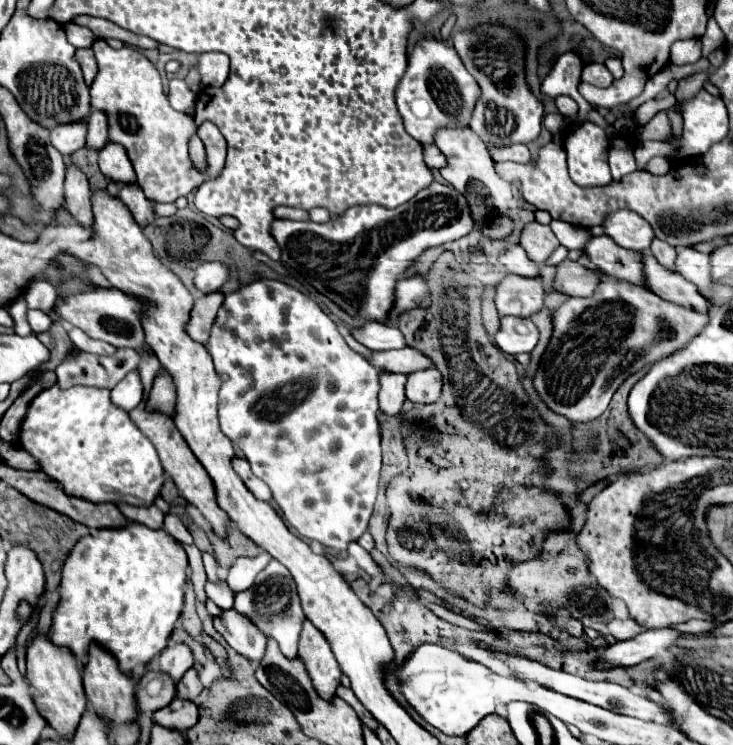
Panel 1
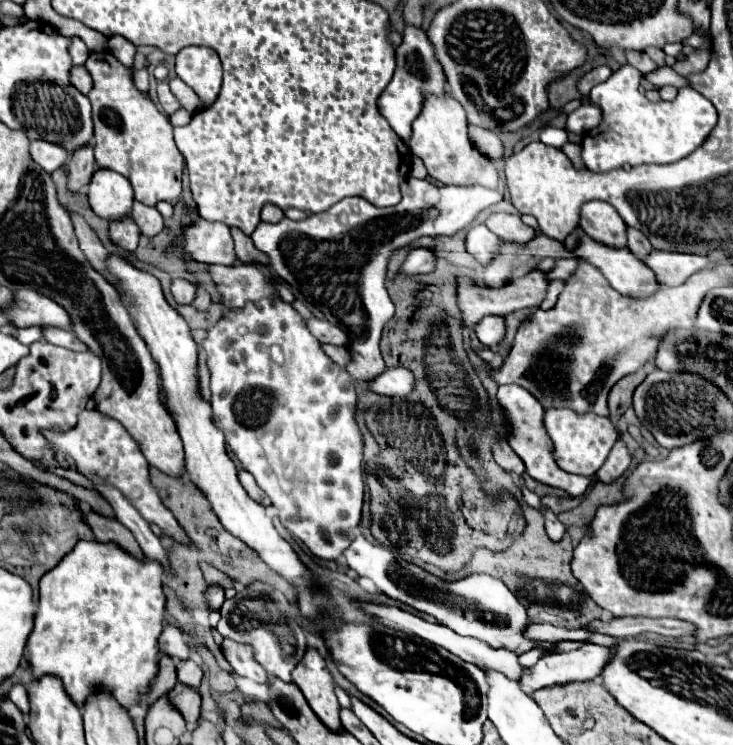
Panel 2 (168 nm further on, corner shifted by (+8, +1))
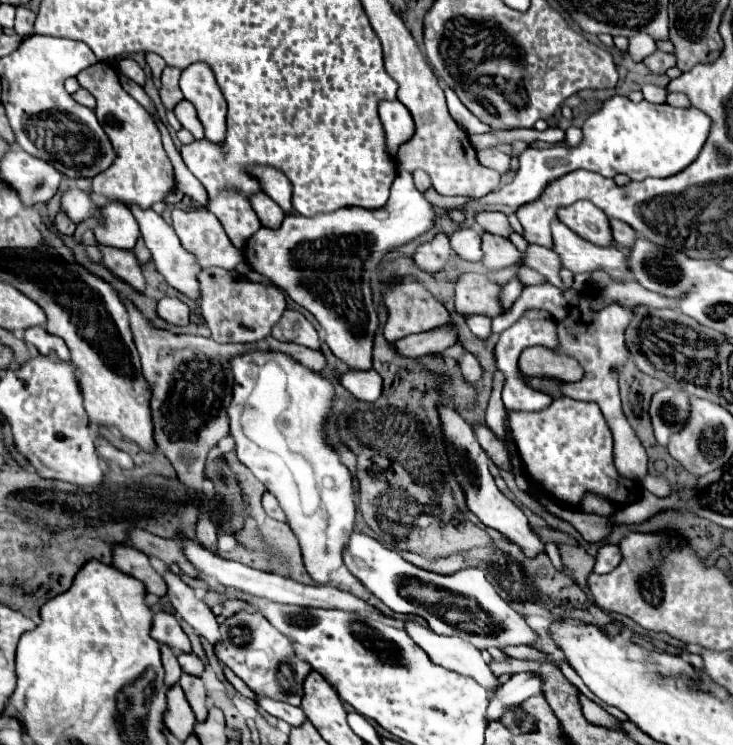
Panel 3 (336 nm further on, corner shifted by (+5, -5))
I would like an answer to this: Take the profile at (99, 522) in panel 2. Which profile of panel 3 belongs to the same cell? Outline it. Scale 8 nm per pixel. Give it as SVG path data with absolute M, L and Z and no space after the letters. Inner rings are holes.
M115 544L115 548L113 548L113 566L119 568L121 572L131 574L137 580L141 580L147 586L147 592L157 594L157 596L167 594L165 580L159 576L159 572L155 572L149 558L143 552L135 550L133 546Z

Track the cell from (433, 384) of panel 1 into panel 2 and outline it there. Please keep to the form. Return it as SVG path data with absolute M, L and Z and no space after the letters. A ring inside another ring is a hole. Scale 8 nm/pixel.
M386 368L374 380L368 380L366 386L368 390L382 396L404 396L412 392L414 378L404 368Z

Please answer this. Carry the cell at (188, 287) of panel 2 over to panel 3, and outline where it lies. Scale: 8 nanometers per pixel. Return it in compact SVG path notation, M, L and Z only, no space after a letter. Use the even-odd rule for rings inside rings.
M161 298L157 304L157 312L171 324L187 326L189 324L189 306L179 298Z

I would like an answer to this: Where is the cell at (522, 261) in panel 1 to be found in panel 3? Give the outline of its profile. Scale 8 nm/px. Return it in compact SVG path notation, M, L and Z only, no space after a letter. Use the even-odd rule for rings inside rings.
M463 228L451 236L451 248L457 256L469 262L481 262L483 250L481 250L481 234L473 228Z

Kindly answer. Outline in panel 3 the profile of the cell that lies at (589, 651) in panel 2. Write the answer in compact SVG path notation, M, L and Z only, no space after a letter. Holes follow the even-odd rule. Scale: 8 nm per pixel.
M521 672L511 676L509 682L503 684L503 688L491 696L489 708L487 708L487 720L499 720L503 714L503 708L523 704L527 698L541 694L543 682L539 676L531 676L531 672Z

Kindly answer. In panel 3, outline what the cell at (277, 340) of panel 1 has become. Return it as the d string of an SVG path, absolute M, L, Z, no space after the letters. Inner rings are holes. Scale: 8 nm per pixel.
M247 350L231 358L233 370L233 400L227 408L231 436L237 444L237 458L255 474L259 482L277 498L287 516L291 532L297 536L303 552L303 562L311 578L319 584L329 582L329 574L337 570L343 560L343 548L355 526L355 488L349 468L341 462L337 450L327 438L327 420L335 402L335 388L323 374L299 364L293 356L271 350ZM269 360L279 360L287 370L289 406L277 420L257 428L257 438L249 438L241 424L247 410L247 400L257 384L259 370Z

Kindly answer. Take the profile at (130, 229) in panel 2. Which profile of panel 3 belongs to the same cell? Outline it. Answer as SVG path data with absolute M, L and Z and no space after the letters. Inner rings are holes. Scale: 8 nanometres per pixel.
M99 246L101 254L103 254L103 264L107 268L113 270L113 274L117 274L119 278L123 278L127 284L131 284L137 290L145 290L145 278L141 272L141 264L137 260L137 256L127 250L117 250L117 248L107 248L107 246Z

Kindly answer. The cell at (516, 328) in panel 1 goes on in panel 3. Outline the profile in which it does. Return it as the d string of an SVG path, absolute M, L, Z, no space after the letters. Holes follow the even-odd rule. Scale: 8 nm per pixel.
M467 316L467 326L479 340L489 340L491 336L491 318L487 316Z

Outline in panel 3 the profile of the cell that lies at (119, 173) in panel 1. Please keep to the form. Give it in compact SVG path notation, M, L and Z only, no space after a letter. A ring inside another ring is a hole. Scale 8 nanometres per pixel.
M111 200L101 208L103 224L93 230L97 242L115 248L133 248L139 238L139 226L135 216L131 216L129 206L119 200Z

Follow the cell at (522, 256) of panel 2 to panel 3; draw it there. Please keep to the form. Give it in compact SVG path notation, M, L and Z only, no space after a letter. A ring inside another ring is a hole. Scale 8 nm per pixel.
M483 234L483 252L485 252L483 266L489 272L499 272L523 264L523 252L519 252L511 240L501 236Z

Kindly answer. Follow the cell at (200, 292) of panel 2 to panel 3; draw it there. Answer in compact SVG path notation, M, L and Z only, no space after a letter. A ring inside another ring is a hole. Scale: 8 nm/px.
M131 204L129 208L131 208L133 216L135 216L137 222L139 222L141 236L143 236L147 248L151 250L151 258L155 260L157 270L165 276L165 280L169 280L169 284L171 284L173 288L177 288L179 292L183 292L183 294L189 296L191 300L199 300L199 280L197 280L197 274L201 272L201 268L199 268L195 256L191 256L189 252L185 252L185 248L181 246L181 242L179 242L175 230L173 230L159 214L155 214L153 210L141 210L141 208L133 206L133 204Z

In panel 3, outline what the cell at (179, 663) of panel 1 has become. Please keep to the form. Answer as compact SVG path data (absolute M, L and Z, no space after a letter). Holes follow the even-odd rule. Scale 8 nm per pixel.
M159 612L153 616L153 628L151 628L151 636L159 642L159 644L167 644L169 648L173 648L173 652L183 654L183 652L191 652L191 644L187 634L181 630L177 618L173 614L165 614Z

